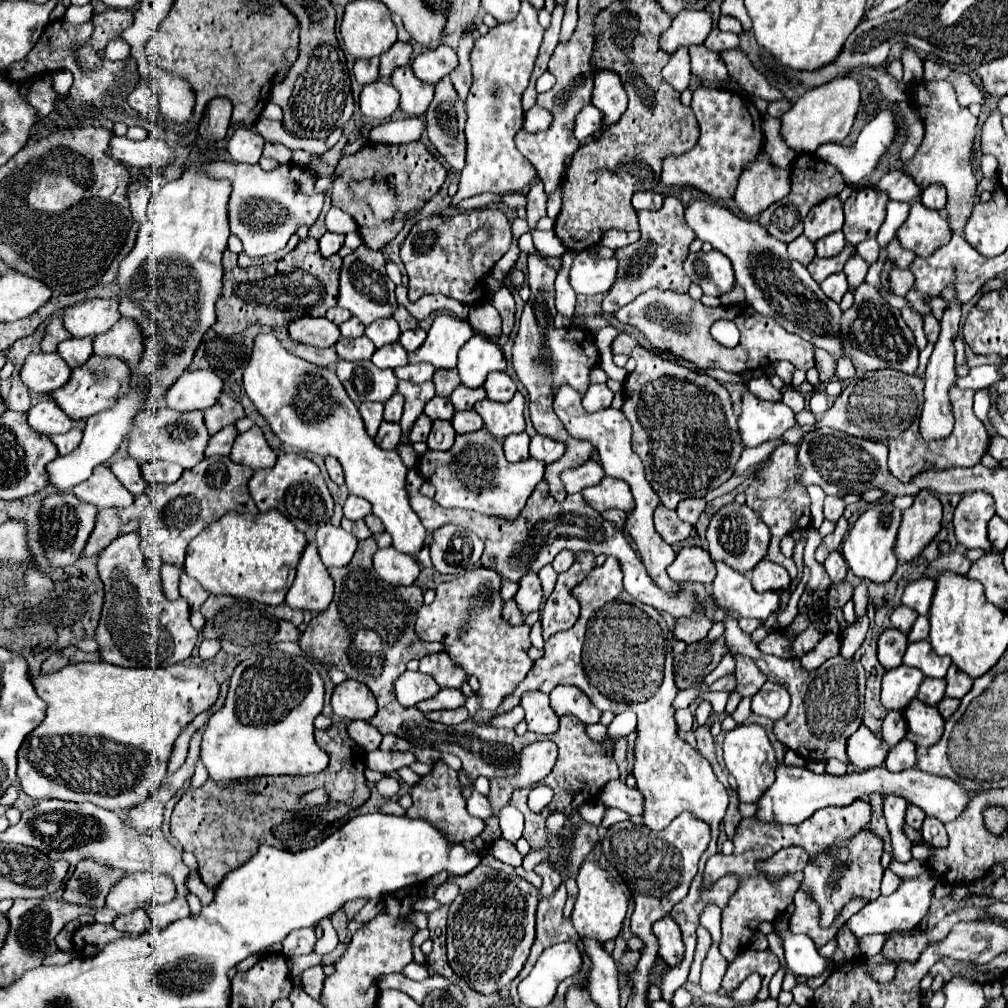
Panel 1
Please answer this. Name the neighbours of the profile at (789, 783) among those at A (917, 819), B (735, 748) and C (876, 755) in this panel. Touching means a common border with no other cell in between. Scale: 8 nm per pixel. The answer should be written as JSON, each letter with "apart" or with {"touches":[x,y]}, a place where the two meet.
{"A":{"touches":[919,807]},"B":{"touches":[770,786]},"C":{"touches":[871,767]}}

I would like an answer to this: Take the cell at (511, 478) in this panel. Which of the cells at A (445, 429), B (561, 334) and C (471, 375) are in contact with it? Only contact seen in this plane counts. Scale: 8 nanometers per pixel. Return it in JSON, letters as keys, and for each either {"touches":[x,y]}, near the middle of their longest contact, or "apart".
{"A":{"touches":[444,450]},"B":{"touches":[543,472]},"C":"apart"}

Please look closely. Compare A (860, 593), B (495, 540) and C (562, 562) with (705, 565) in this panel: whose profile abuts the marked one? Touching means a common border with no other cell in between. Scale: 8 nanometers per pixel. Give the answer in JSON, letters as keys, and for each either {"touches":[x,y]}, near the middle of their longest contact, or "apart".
{"A":"apart","B":{"touches":[694,582]},"C":"apart"}

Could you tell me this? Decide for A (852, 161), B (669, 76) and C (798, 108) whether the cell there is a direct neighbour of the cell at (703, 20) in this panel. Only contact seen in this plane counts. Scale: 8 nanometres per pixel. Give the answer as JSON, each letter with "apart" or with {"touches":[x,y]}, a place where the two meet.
{"A":"apart","B":{"touches":[678,48]},"C":"apart"}

